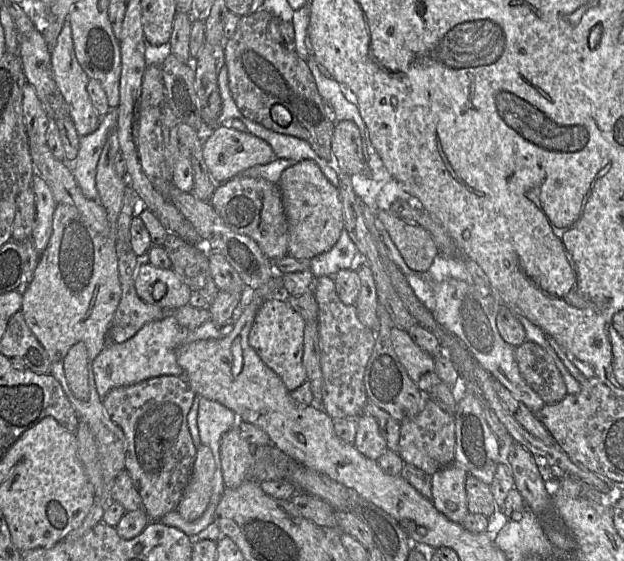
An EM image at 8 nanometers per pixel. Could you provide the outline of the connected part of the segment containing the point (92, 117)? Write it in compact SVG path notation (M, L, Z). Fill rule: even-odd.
M68 18L58 35L56 45L50 51L50 61L54 81L68 106L70 117L74 122L78 135L81 137L93 133L99 127L101 117L94 109L88 95L87 84L90 78L84 72L76 58Z

